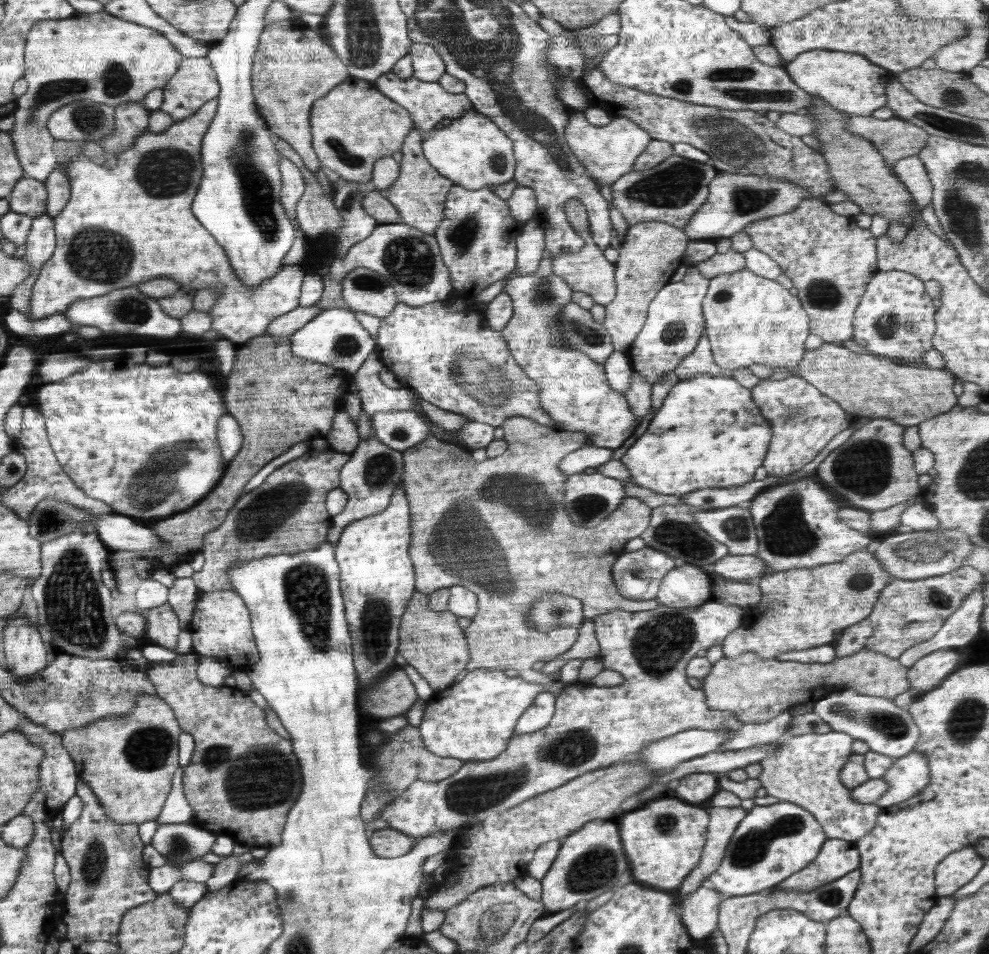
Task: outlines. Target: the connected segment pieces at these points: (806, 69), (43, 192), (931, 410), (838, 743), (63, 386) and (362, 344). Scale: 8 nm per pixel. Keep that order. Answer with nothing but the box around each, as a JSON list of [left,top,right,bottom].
[[785,49,894,116],[6,178,47,220],[797,343,957,427],[756,730,881,842],[38,362,227,520],[290,304,378,374]]

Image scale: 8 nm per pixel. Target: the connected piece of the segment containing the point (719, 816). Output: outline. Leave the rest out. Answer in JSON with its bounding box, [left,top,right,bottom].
[678,807,748,899]

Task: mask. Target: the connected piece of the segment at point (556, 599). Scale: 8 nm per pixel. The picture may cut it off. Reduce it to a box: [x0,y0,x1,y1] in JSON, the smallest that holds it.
[528,594,585,632]

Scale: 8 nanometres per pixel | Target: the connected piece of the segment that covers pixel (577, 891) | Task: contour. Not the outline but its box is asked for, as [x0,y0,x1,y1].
[540,820,629,914]

